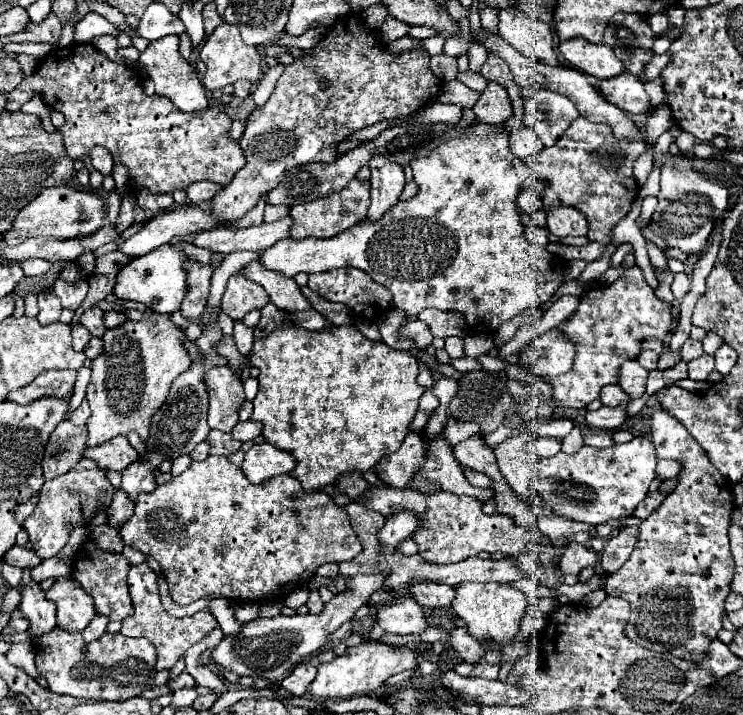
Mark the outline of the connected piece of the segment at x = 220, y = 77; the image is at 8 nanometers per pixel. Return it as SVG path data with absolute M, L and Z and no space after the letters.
M222 23L214 29L214 33L210 33L206 37L206 41L200 45L200 61L206 65L206 75L202 79L204 87L208 91L214 91L214 89L224 89L226 85L232 85L240 79L244 81L250 81L250 83L256 83L264 77L264 59L260 57L258 49L252 47L252 45L246 45L242 39L240 39L240 31L238 27L230 25L230 23Z

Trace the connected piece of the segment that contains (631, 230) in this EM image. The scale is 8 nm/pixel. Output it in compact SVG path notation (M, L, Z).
M636 201L630 209L630 213L626 215L626 219L620 219L620 223L616 223L616 227L612 229L612 245L624 245L624 243L630 243L634 247L634 253L636 257L636 265L644 271L644 277L646 281L650 283L653 290L656 290L656 275L654 275L654 269L650 265L648 251L646 251L646 241L636 225L636 219L640 217L640 209L642 209L642 203Z

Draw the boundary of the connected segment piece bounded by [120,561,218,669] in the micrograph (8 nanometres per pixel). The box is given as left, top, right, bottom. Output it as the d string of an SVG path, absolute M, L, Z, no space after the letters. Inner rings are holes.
M146 561L130 567L128 587L130 587L130 597L132 597L132 605L134 605L134 615L122 621L120 633L126 635L126 637L146 637L158 651L156 669L172 669L174 663L178 659L182 659L182 655L186 653L188 647L202 641L210 631L214 631L218 627L218 621L212 617L210 611L200 611L196 615L182 617L182 619L176 619L176 617L168 615L162 609L162 603L160 603L156 573L148 567Z

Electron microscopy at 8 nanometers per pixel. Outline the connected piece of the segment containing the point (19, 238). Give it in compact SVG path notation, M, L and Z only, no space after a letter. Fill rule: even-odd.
M60 185L44 189L36 199L32 199L26 207L22 207L12 223L12 229L2 235L6 245L18 245L26 239L36 237L62 237L62 239L76 239L84 235L92 235L98 227L106 225L104 215L104 201L94 195L92 191L84 191L72 185Z

